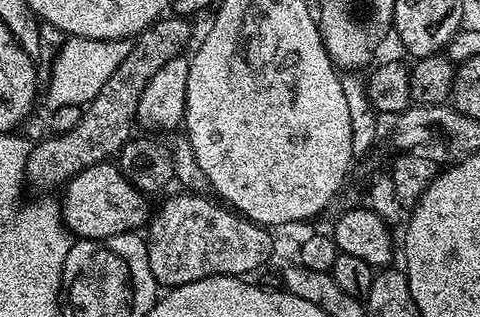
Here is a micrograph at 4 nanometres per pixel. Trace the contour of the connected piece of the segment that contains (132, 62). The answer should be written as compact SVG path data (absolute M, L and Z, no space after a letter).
M161 17L156 22L151 23L145 31L133 38L133 49L123 58L121 65L111 74L110 79L106 81L106 85L98 91L96 99L90 100L87 106L81 110L78 125L74 125L74 129L63 133L49 134L49 139L44 139L41 143L37 142L33 146L32 152L28 155L26 161L26 169L24 170L27 182L33 183L40 190L40 193L48 193L51 187L57 189L63 188L73 175L77 175L82 169L86 169L95 163L102 163L118 156L123 145L129 139L133 138L132 123L137 122L136 110L138 109L138 101L142 97L142 89L146 89L146 85L150 81L150 77L154 77L154 73L158 73L158 69L162 69L162 65L166 65L166 61L181 58L184 46L188 43L188 38L192 35L192 27L187 18L184 17Z

